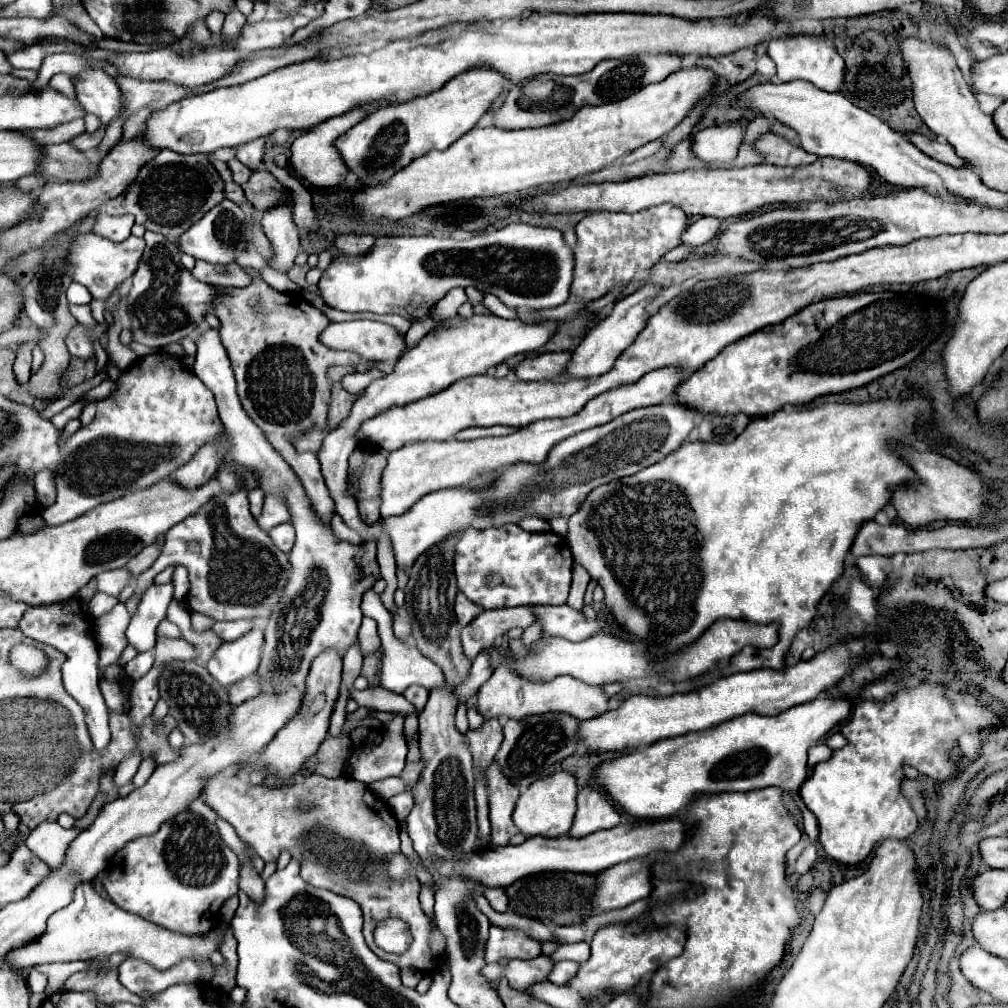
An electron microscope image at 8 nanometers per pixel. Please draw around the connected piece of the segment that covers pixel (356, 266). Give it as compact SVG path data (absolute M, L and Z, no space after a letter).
M526 223L508 225L488 235L474 235L464 241L438 239L432 235L422 237L378 237L366 255L344 257L334 247L334 261L324 271L318 287L326 305L340 311L372 311L372 313L396 313L408 321L418 321L428 315L436 301L440 301L454 287L476 287L482 293L496 295L502 303L514 309L552 309L568 301L574 255L562 239L558 229L532 227Z

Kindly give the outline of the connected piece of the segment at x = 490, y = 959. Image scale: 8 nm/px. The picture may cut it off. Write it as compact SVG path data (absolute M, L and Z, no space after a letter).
M492 925L486 941L486 963L496 963L500 959L534 959L542 953L540 945L540 941L528 939L522 931Z

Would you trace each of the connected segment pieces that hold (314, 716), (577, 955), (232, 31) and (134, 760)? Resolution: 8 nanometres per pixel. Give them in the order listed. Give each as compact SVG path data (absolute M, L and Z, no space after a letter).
M328 649L312 661L312 667L306 677L306 695L304 695L302 707L300 707L298 715L286 727L282 727L278 731L278 735L262 751L260 763L264 767L268 767L272 773L276 773L284 779L290 779L292 775L296 775L300 771L302 763L318 751L320 743L328 735L328 721L330 721L330 713L334 709L334 701L338 697L340 677L342 677L342 657L338 655L336 649Z
M584 941L582 943L564 943L550 955L552 961L570 959L576 963L584 963L584 961L588 961L588 957L590 957L590 945Z
M234 7L228 15L226 15L226 21L224 21L224 31L222 31L222 37L236 37L242 29L242 25L246 23L246 17Z
M138 755L128 757L126 761L122 761L122 763L116 767L116 773L114 773L114 777L112 777L114 785L116 785L116 787L128 785L128 783L130 783L130 779L134 777L134 773L136 773L136 769L138 769L140 761L142 761L142 759L140 759Z

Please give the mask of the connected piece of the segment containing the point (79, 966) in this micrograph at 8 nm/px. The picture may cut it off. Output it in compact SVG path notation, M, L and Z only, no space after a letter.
M70 961L50 963L50 965L38 965L36 969L48 977L46 993L52 995L52 993L64 989L64 981L72 974L84 970L86 967L86 961Z

